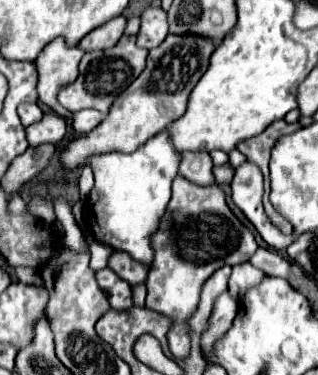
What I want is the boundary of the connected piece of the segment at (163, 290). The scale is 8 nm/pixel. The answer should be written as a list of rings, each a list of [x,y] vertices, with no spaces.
[[[176,175],[172,183],[172,199],[160,221],[158,233],[152,237],[152,245],[156,253],[146,279],[146,307],[174,319],[174,327],[168,333],[170,349],[176,357],[186,357],[190,351],[186,319],[198,307],[202,283],[224,265],[244,263],[258,245],[250,229],[228,209],[224,191],[218,185],[200,187],[182,175]]]

